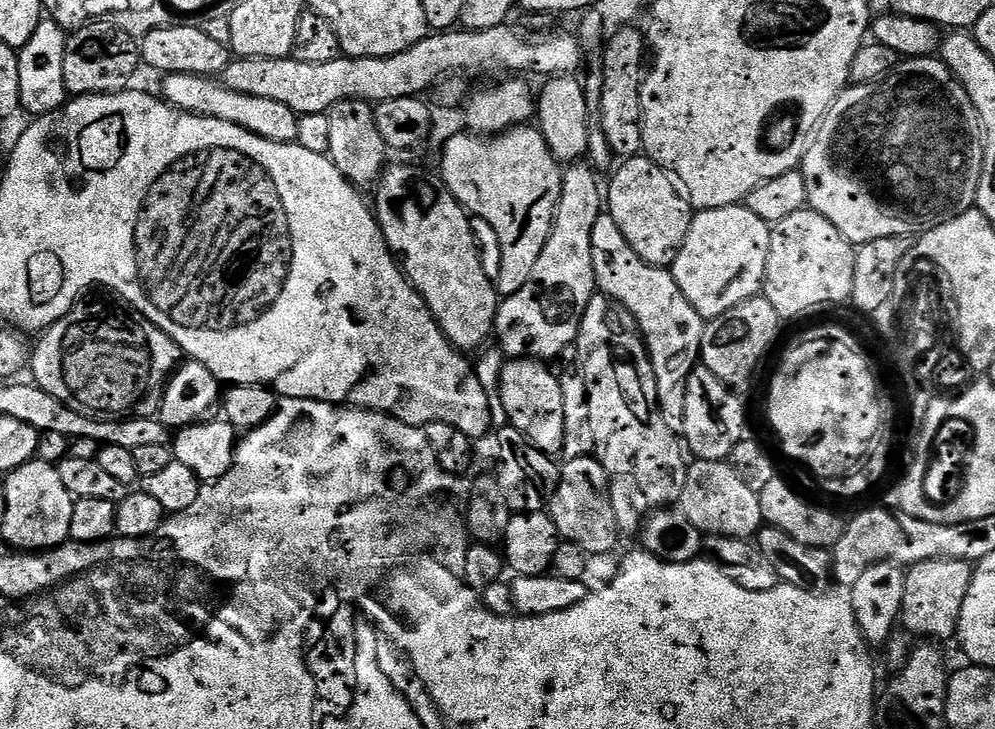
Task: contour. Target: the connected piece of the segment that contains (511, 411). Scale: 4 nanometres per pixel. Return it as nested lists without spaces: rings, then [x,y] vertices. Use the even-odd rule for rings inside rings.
[[[527,358],[507,361],[500,375],[500,401],[508,415],[508,424],[517,428],[525,438],[547,454],[560,454],[564,450],[564,411],[562,386],[559,375],[547,363]]]

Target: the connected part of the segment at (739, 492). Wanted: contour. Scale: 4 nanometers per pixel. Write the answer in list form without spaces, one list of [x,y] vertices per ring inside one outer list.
[[[696,460],[688,469],[688,477],[684,480],[684,488],[680,491],[679,507],[698,526],[702,534],[710,536],[733,536],[739,540],[755,537],[764,524],[762,518],[762,506],[760,505],[760,494],[750,490],[750,486],[744,485],[734,474],[731,464],[723,460]]]

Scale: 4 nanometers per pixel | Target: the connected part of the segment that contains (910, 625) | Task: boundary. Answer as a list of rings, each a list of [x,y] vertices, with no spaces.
[[[938,558],[937,560],[927,560],[926,562],[918,562],[917,564],[911,565],[907,569],[906,575],[904,577],[904,593],[902,594],[902,610],[900,611],[899,623],[902,625],[903,631],[905,633],[911,634],[913,637],[924,636],[920,638],[927,638],[932,642],[941,642],[940,640],[948,640],[957,635],[958,629],[960,627],[960,615],[962,614],[962,602],[966,598],[968,593],[968,587],[972,581],[972,573],[974,571],[973,565],[966,560],[947,560],[946,558]]]

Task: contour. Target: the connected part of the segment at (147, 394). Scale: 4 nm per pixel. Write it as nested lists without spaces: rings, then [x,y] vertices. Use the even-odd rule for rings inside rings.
[[[77,303],[61,320],[45,328],[30,352],[31,379],[37,388],[46,390],[58,402],[84,416],[127,418],[133,414],[152,414],[159,409],[166,378],[182,363],[178,345],[149,320],[137,318],[124,306]]]

